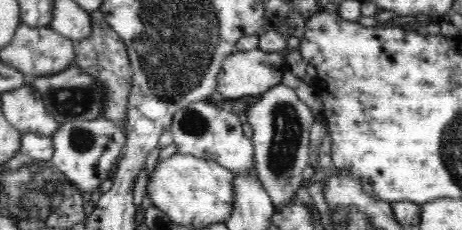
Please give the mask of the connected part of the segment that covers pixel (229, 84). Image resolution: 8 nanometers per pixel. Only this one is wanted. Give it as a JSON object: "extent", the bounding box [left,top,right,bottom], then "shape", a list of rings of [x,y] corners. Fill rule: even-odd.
{"extent":[216,48,290,99],"shape":[[[257,48],[251,51],[236,51],[229,55],[223,62],[221,73],[217,76],[216,98],[237,99],[245,95],[251,95],[249,99],[259,97],[263,92],[281,83],[283,71],[290,69],[286,62],[287,54],[288,48],[273,53]]]}

